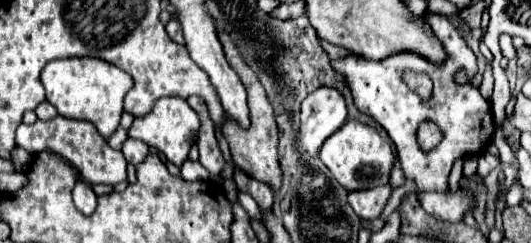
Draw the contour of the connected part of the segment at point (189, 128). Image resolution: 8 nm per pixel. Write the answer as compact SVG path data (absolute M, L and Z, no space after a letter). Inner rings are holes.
M160 99L160 103L156 103L156 111L150 111L148 115L134 119L128 135L132 139L144 141L148 147L158 149L160 153L164 153L166 161L174 163L176 167L182 167L182 163L188 159L190 147L198 141L198 131L200 131L200 117L186 103L186 99Z

